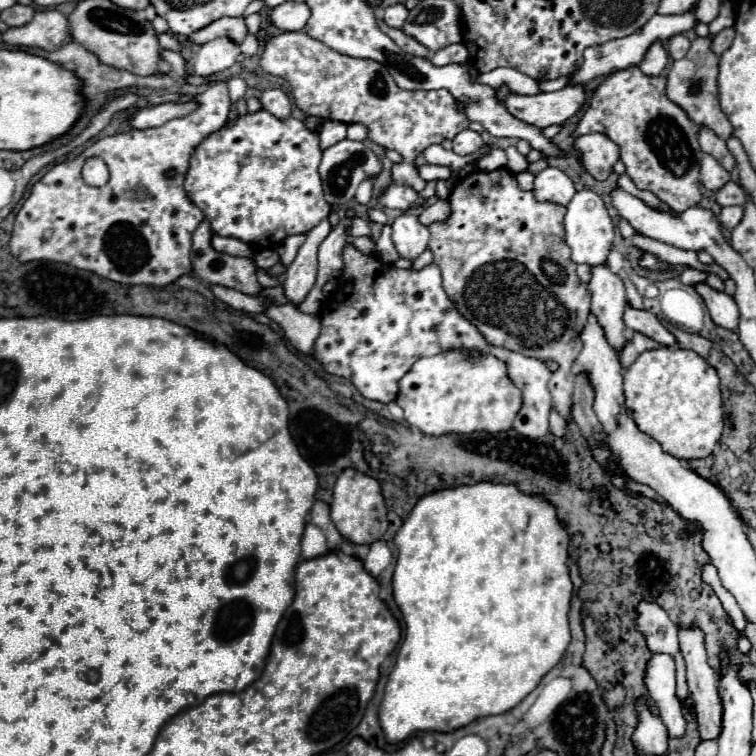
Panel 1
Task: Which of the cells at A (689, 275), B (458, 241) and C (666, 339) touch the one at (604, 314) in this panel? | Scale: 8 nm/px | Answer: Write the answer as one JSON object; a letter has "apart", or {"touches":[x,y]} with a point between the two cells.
{"A":"apart","B":{"touches":[590,298]},"C":{"touches":[623,319]}}

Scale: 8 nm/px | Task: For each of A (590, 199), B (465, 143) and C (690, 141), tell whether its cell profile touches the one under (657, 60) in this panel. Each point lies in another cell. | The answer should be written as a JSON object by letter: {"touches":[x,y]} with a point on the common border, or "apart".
{"A":"apart","B":"apart","C":{"touches":[648,75]}}

